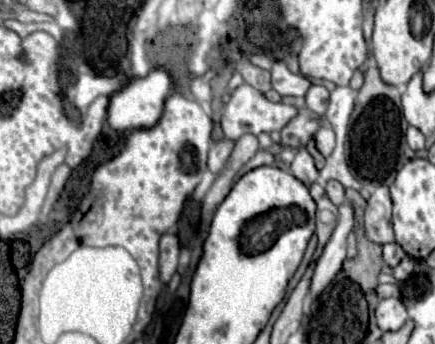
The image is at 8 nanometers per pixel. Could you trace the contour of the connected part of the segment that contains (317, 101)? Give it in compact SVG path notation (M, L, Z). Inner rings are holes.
M315 84L315 86L309 88L305 100L307 100L307 108L309 110L313 110L319 116L323 116L325 110L327 110L327 104L329 104L329 90L325 86L317 86Z

